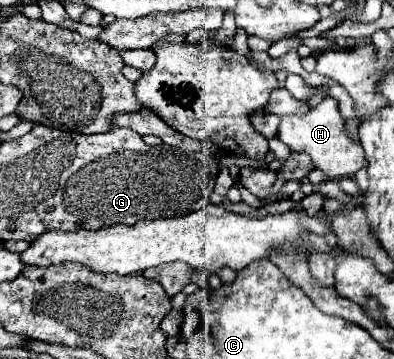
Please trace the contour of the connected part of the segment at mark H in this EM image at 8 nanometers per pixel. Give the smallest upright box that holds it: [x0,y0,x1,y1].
[277,97,367,179]

